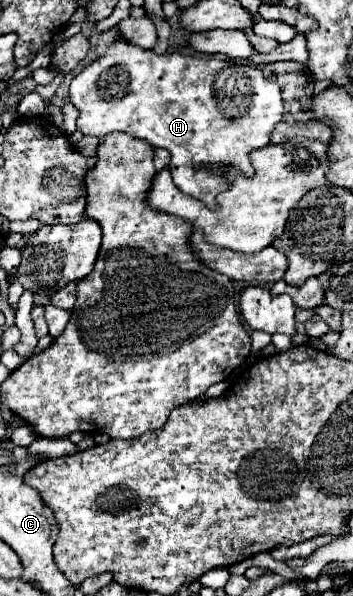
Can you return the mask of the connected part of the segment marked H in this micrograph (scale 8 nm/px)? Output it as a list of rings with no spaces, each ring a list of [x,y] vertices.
[[[117,36],[113,44],[107,46],[107,52],[85,66],[69,86],[71,104],[79,110],[77,128],[89,136],[105,136],[113,130],[129,132],[137,138],[147,140],[153,146],[165,148],[171,152],[171,176],[173,182],[193,198],[205,202],[211,210],[217,202],[215,196],[227,190],[225,170],[227,166],[235,166],[243,174],[251,176],[253,168],[249,164],[249,152],[253,148],[269,146],[269,136],[275,124],[283,116],[283,100],[279,94],[279,86],[275,82],[265,80],[263,72],[257,66],[239,64],[227,58],[215,56],[183,56],[179,52],[173,54],[155,54],[153,50],[143,50],[125,38]]]

